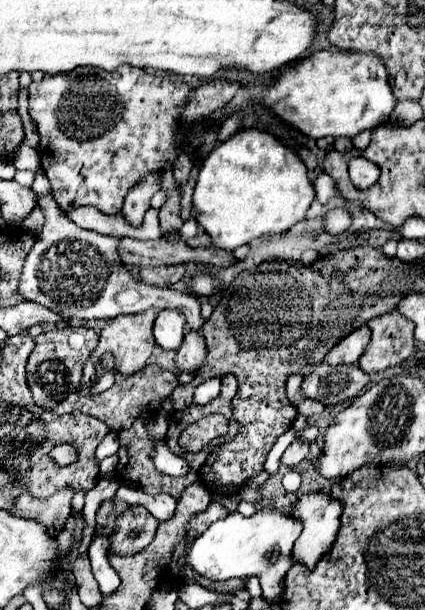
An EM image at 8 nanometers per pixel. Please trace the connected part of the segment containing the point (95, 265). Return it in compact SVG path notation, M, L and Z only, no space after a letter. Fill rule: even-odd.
M52 195L40 199L46 223L42 233L26 257L26 265L20 275L18 291L26 301L36 301L66 319L114 319L122 313L140 313L150 307L164 311L180 311L188 327L194 331L202 329L200 301L192 295L178 293L172 289L160 289L134 281L132 273L118 261L118 239L100 235L96 231L80 229L66 219L64 211L58 209Z

